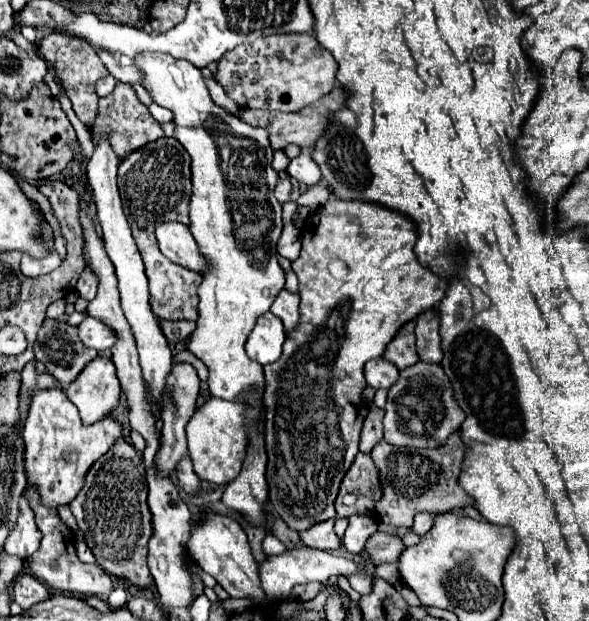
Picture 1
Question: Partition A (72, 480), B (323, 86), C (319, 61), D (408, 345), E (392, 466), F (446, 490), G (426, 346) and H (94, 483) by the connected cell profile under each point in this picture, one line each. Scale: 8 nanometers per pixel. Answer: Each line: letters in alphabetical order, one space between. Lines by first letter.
A
B C
D
E F
G
H

